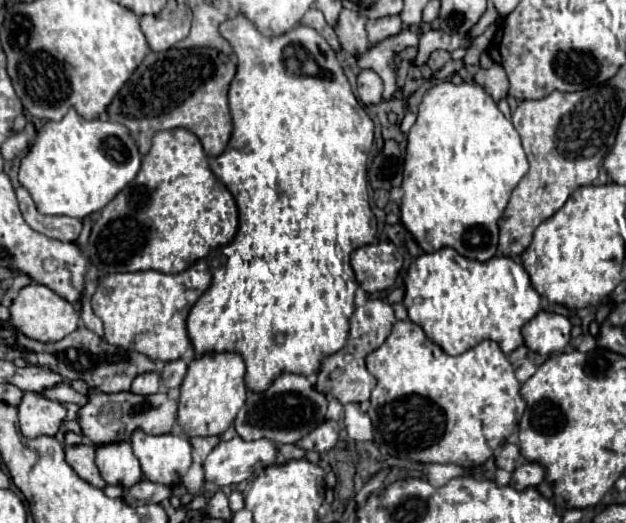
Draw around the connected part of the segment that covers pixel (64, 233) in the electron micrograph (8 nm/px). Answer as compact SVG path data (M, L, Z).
M24 187L16 189L16 199L18 199L18 205L20 205L24 221L30 223L30 227L34 231L38 231L38 233L42 233L46 237L64 241L64 243L74 243L80 237L80 231L82 231L82 221L80 219L70 217L70 227L64 227L66 225L64 219L60 219L60 217L48 217L48 215L38 213L36 207L34 207L34 201L30 197L30 193Z

